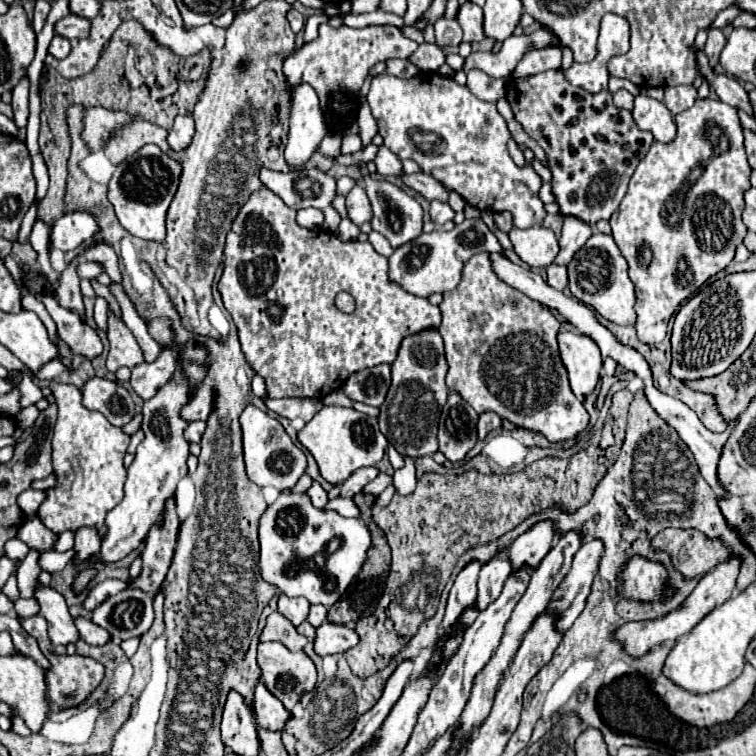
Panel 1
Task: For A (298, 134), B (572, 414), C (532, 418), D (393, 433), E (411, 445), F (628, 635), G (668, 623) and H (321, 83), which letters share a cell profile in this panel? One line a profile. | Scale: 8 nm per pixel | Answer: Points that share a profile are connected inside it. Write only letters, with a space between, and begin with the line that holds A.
A
B C
D E
F G
H

